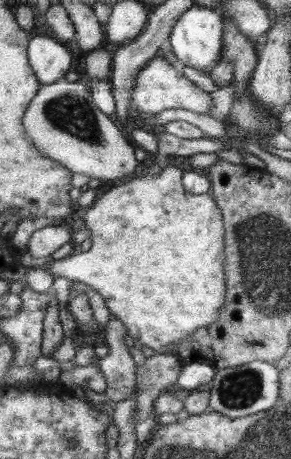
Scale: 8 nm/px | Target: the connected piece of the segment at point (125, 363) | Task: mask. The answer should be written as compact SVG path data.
M110 315L108 325L104 327L105 341L110 351L105 358L99 358L98 369L104 375L106 391L102 398L115 402L124 401L137 390L136 363L127 347L126 327L122 321Z

